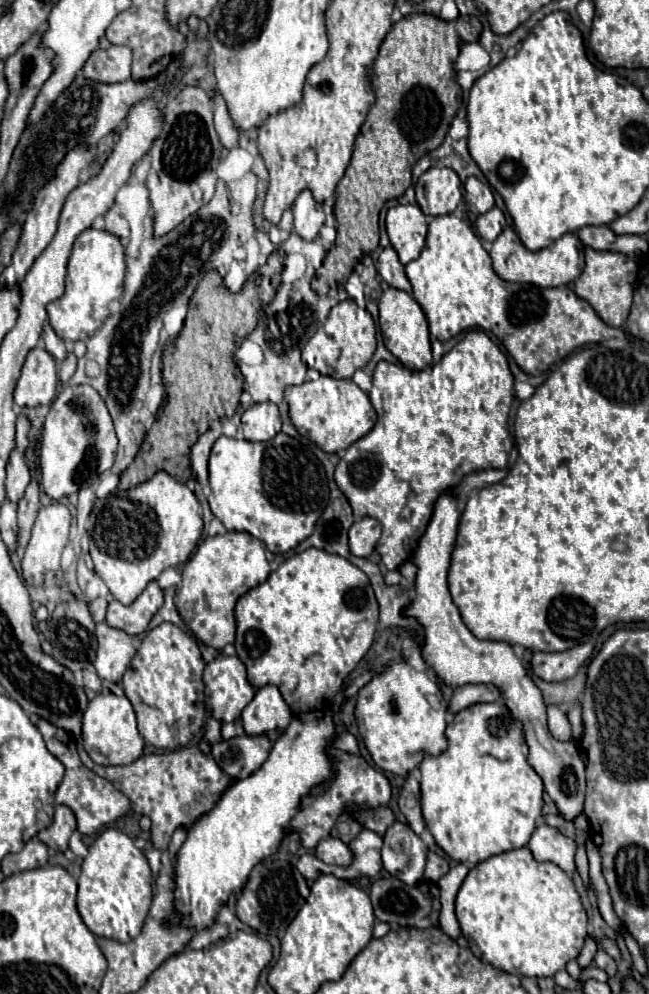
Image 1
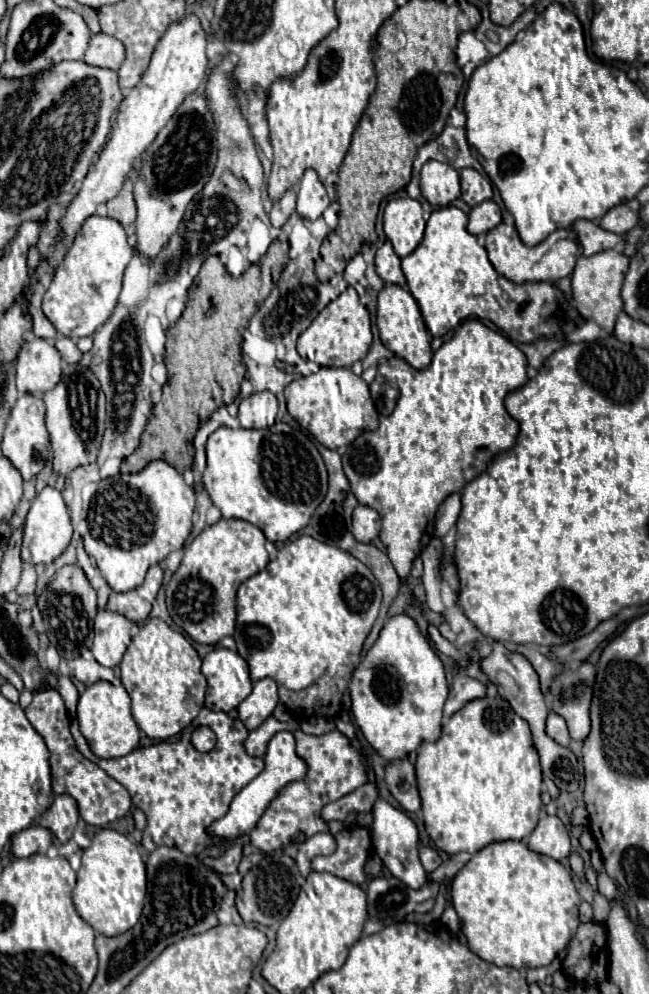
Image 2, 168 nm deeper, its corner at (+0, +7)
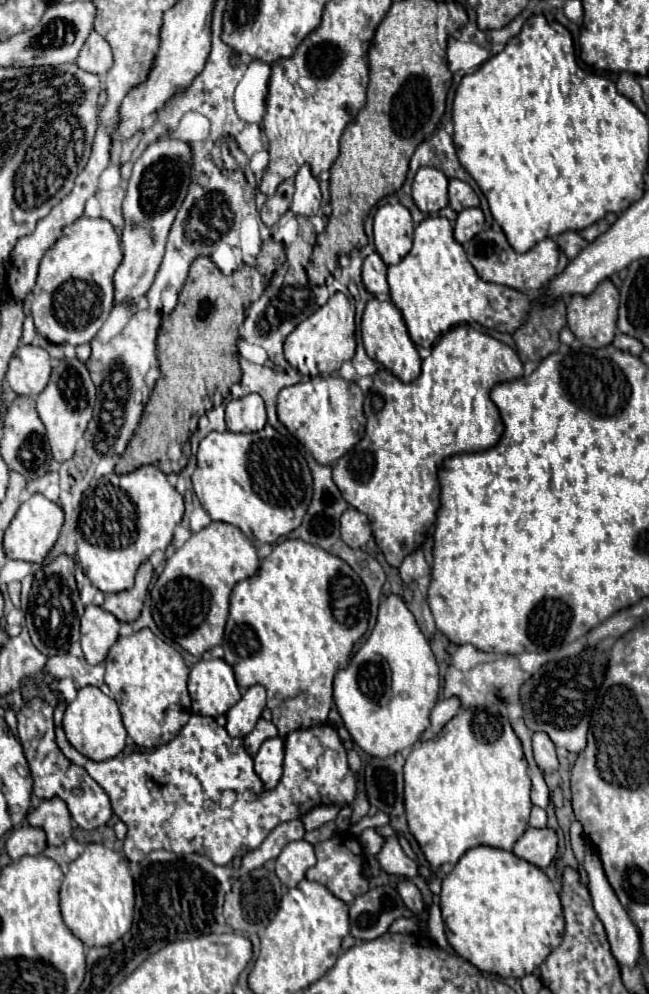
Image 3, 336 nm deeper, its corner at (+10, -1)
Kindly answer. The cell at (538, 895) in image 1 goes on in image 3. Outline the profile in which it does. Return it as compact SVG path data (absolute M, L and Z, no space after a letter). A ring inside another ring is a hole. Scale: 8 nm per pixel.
M476 846L468 850L442 882L440 908L448 942L456 950L456 954L472 962L478 970L504 978L522 978L524 974L532 974L562 942L564 934L562 904L552 880L538 866L500 848Z

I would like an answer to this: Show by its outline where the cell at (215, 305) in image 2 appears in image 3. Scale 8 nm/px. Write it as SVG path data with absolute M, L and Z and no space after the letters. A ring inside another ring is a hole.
M200 256L194 260L190 276L178 296L178 304L170 318L162 322L157 337L161 377L145 405L138 432L122 456L128 472L149 464L158 466L164 474L176 472L176 466L172 466L174 462L167 458L167 450L171 441L189 441L186 437L190 434L180 436L179 433L183 429L183 419L187 425L191 418L199 418L209 409L221 405L230 394L230 386L240 382L242 372L236 350L238 330L246 318L245 310L263 294L263 280L264 276L256 270L256 265L244 265L233 274L224 276L210 258Z

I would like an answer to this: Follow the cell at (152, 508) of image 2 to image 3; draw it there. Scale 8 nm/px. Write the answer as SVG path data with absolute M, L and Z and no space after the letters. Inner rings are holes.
M142 466L130 474L108 474L94 480L84 492L78 518L78 560L84 574L104 594L130 590L138 566L156 550L168 548L182 516L182 496L156 466Z

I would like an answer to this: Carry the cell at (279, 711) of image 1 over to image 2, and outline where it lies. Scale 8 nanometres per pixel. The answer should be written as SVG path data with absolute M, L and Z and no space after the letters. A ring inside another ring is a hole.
M262 678L254 684L252 694L240 702L238 714L242 724L248 730L258 728L276 708L278 704L278 692L276 692L276 682L272 678Z

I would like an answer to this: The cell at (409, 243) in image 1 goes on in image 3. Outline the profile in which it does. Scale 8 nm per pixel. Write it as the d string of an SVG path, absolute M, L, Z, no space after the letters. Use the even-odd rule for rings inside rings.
M384 204L374 216L376 252L386 264L398 264L412 248L412 216L402 204Z

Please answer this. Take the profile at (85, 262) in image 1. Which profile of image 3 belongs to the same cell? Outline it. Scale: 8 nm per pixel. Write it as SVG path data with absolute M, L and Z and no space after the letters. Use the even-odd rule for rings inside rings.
M78 218L74 224L66 226L62 230L62 238L42 258L38 280L32 290L30 310L32 310L32 318L34 318L34 326L38 334L42 334L54 344L78 346L78 344L90 342L98 334L100 326L104 324L104 320L108 318L114 306L114 272L120 262L122 262L120 238L108 220Z

